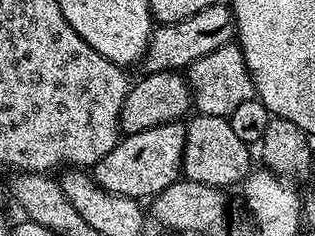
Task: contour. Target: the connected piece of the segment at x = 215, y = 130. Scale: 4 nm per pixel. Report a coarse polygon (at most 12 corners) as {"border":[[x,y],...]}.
{"border":[[228,118],[185,123],[181,174],[230,189],[254,166]]}

